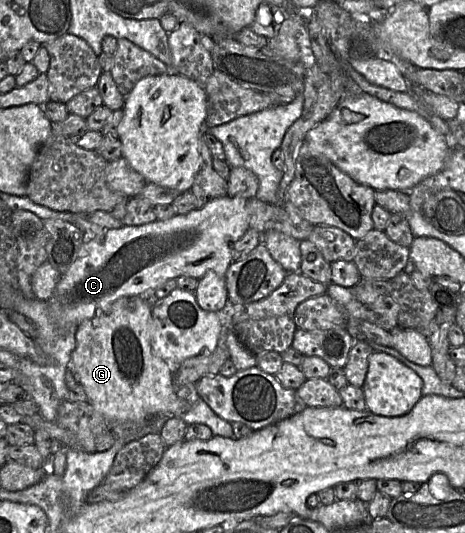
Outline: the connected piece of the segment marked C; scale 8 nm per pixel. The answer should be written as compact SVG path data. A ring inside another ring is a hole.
M228 196L213 199L200 209L195 209L186 215L176 214L171 219L165 221L157 220L152 223L140 226L123 225L117 229L109 229L105 232L103 238L101 236L96 236L95 239L83 243L76 260L68 268L68 270L60 276L53 296L47 301L49 304L51 304L51 316L55 320L57 326L61 328L61 330L75 331L81 322L92 319L101 313L107 312L116 300L122 297L146 296L170 279L177 279L178 277L185 276L199 280L209 271L216 273L220 278L224 278L228 267L233 262L231 256L232 247L234 243L237 242L248 229L249 222L247 213L247 200L241 197L230 198Z

